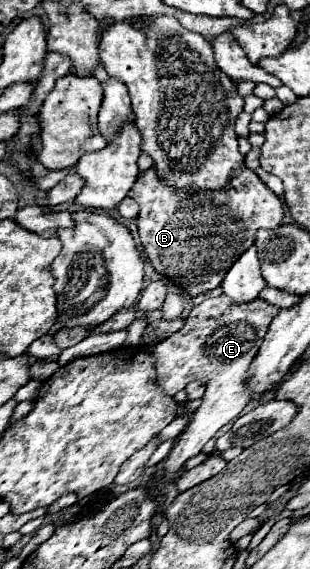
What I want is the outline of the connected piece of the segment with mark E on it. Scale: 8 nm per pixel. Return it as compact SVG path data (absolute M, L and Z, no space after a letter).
M226 295L210 297L190 311L186 325L178 333L158 343L152 351L156 357L156 383L167 395L174 396L194 380L202 381L206 387L202 405L192 415L190 425L176 439L170 455L162 461L162 473L168 481L176 479L180 467L190 457L198 455L204 443L212 439L222 425L234 421L250 403L250 389L246 385L250 377L248 369L278 311L278 307L264 299L254 299L252 303L230 303Z

